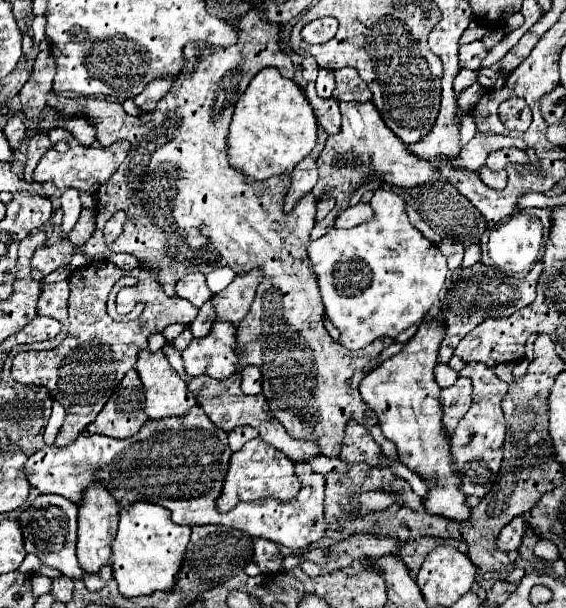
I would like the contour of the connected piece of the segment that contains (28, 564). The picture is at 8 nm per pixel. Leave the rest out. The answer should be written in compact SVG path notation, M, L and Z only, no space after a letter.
M27 554L18 570L24 574L36 574L42 566L42 562L34 554Z

